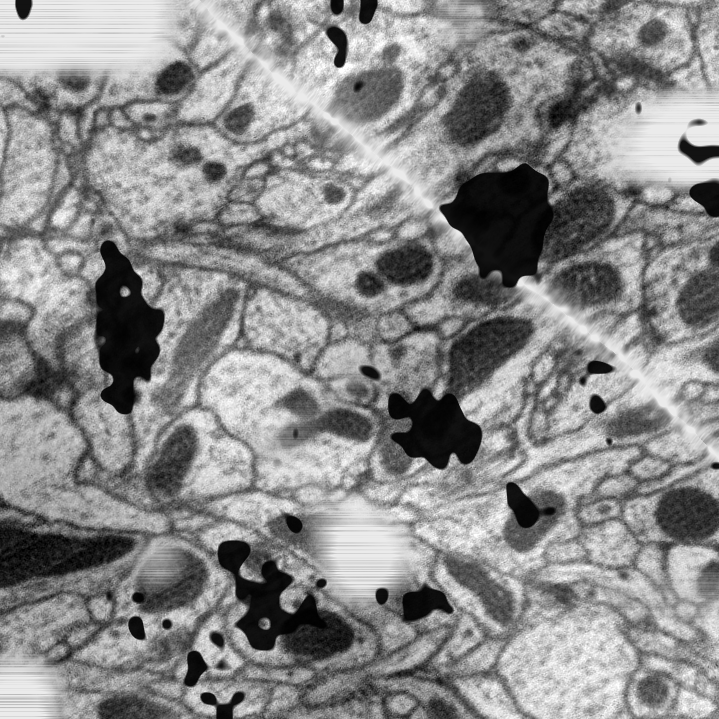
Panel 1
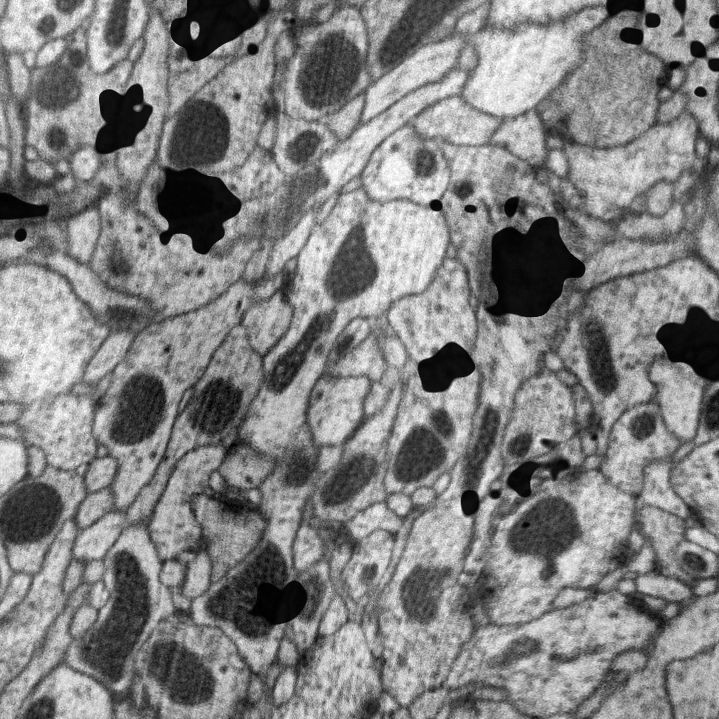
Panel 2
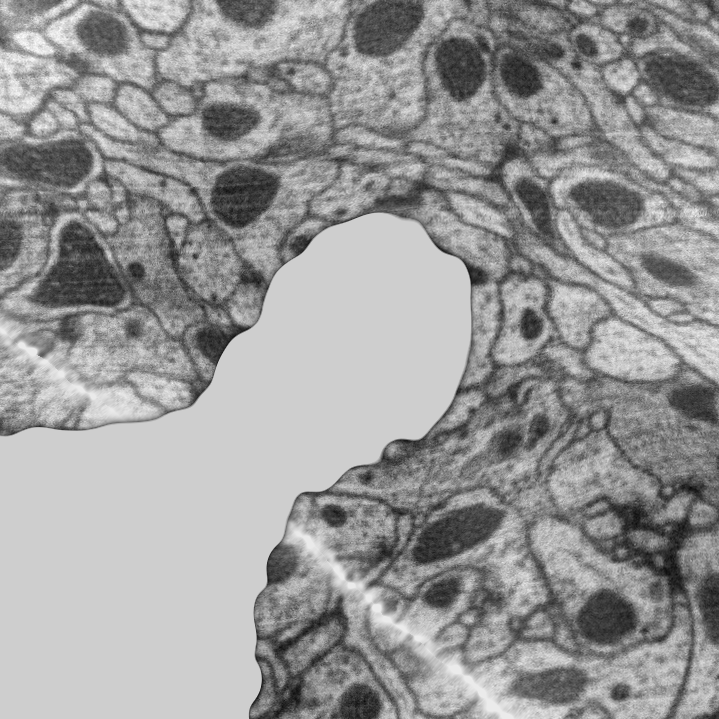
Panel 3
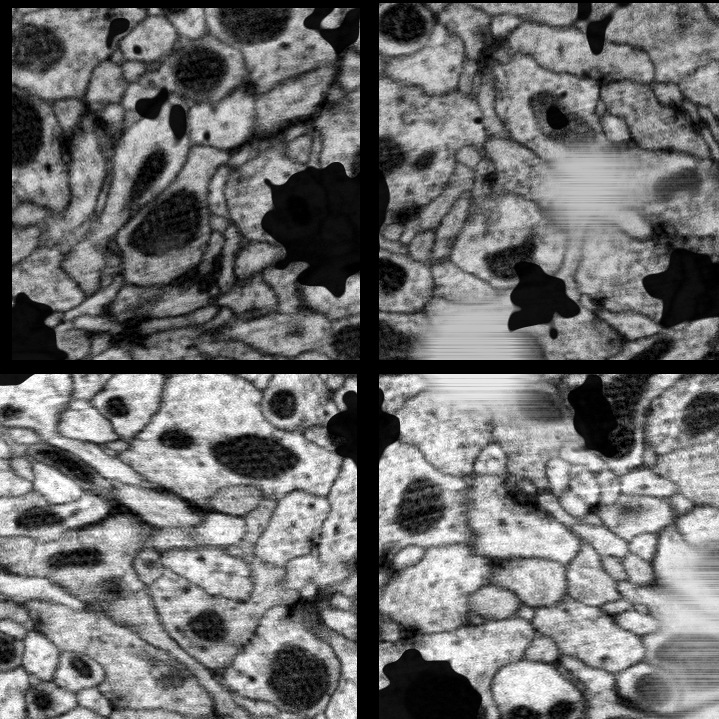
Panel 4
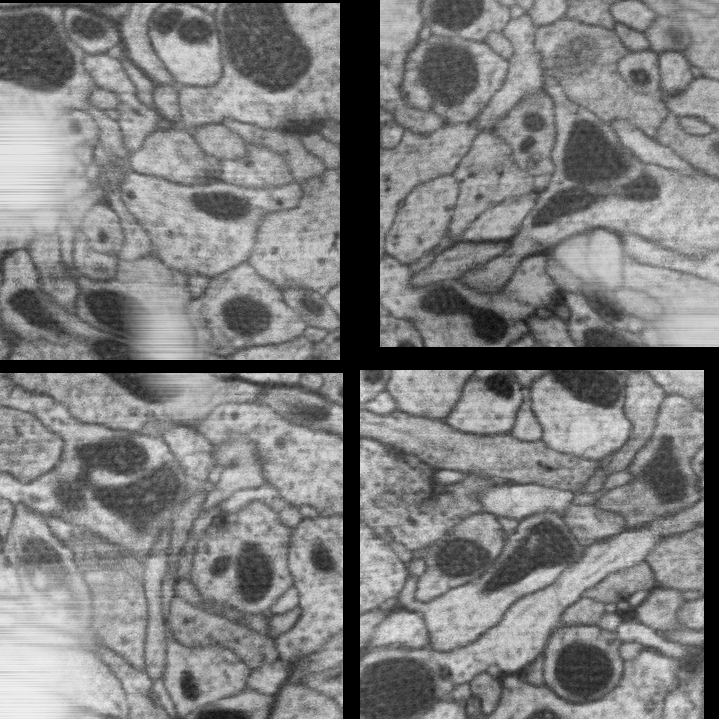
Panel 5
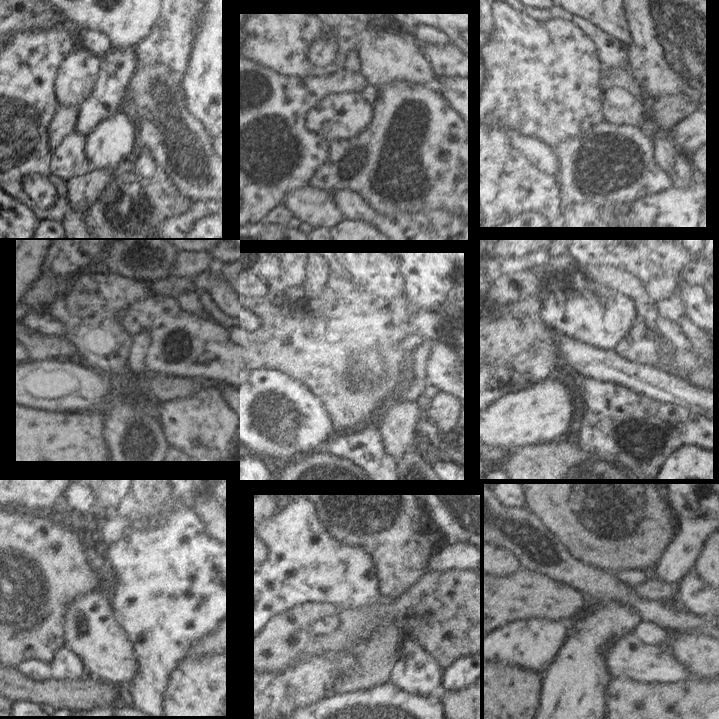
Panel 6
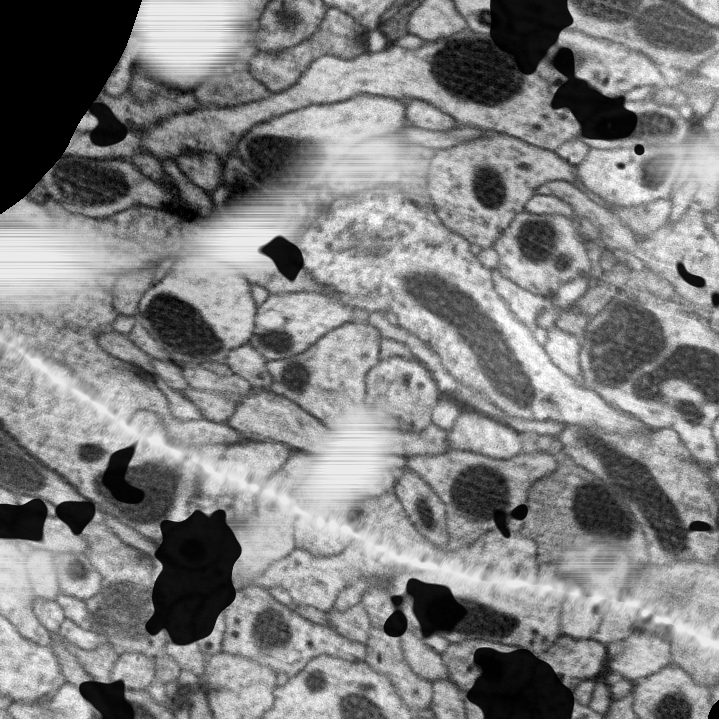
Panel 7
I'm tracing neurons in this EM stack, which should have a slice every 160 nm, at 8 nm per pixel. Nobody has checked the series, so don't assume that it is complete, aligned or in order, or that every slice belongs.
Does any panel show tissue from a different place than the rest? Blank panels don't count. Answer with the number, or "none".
6

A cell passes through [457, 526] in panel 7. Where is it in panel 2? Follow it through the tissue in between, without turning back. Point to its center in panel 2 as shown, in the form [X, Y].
[244, 469]

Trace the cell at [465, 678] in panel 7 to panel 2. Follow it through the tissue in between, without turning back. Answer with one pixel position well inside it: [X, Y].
[95, 504]

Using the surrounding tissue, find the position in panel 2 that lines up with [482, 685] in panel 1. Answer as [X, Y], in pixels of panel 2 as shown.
[58, 250]

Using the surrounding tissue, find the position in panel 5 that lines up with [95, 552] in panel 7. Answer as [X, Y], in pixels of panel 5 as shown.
[633, 93]

